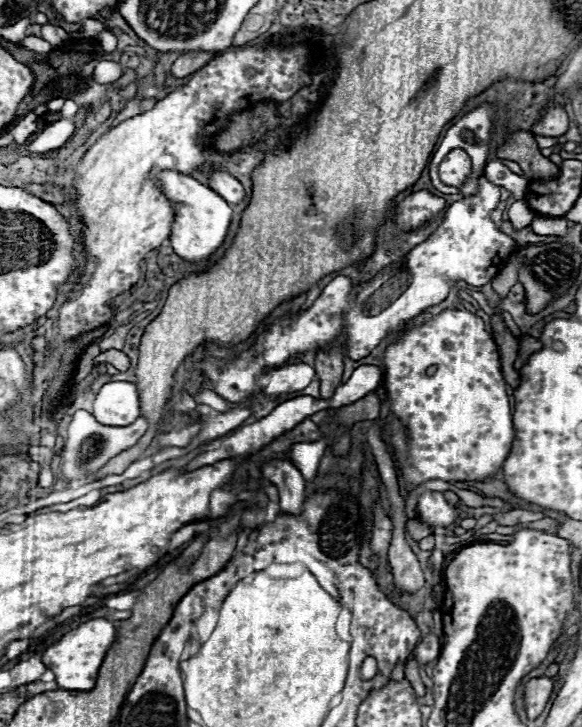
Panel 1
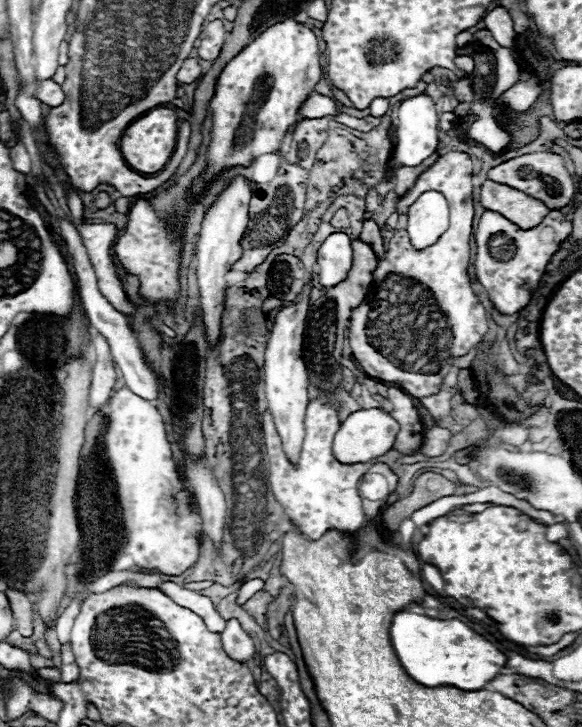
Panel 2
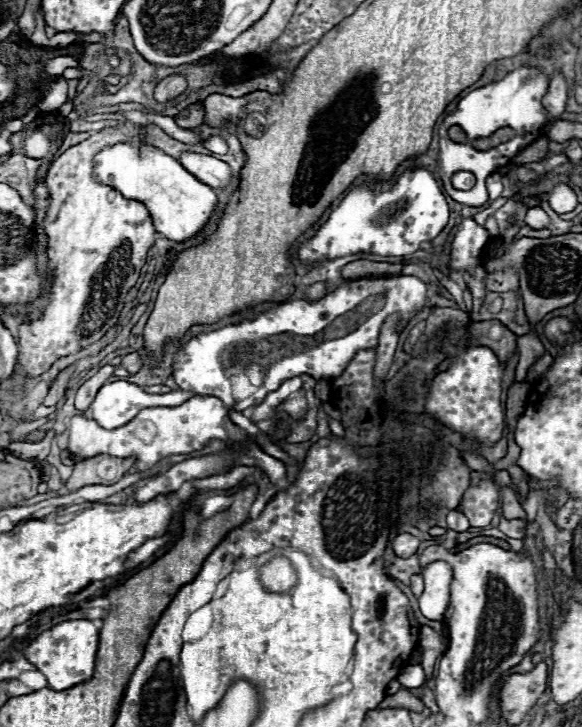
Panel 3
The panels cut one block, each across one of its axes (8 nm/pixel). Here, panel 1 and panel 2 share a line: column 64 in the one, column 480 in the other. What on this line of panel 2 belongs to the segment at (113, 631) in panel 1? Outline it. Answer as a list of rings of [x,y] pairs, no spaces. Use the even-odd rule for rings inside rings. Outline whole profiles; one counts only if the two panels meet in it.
[[[408,610],[396,612],[390,626],[390,642],[402,668],[416,682],[430,688],[456,686],[460,690],[482,690],[502,672],[504,664],[508,662],[504,652],[456,618],[436,620]]]

